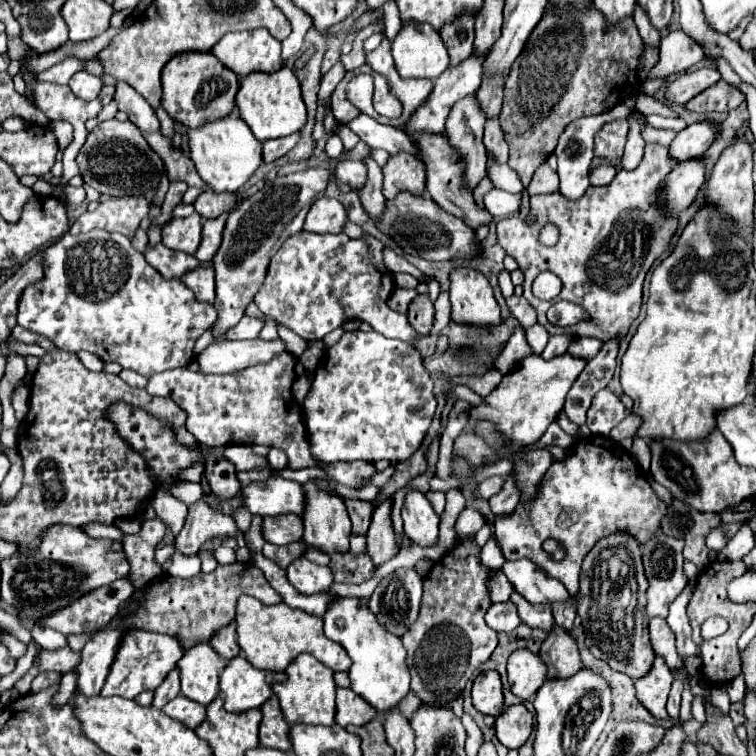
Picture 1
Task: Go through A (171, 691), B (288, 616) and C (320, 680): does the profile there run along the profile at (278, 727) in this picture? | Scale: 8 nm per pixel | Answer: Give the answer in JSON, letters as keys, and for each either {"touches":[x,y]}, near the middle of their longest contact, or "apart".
{"A":"apart","B":"apart","C":{"touches":[281,709]}}

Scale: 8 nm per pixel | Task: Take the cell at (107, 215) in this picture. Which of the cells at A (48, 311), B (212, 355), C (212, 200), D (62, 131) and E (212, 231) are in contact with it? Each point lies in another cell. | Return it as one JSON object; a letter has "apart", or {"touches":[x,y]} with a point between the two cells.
{"A":{"touches":[103,230]},"B":"apart","C":"apart","D":"apart","E":"apart"}

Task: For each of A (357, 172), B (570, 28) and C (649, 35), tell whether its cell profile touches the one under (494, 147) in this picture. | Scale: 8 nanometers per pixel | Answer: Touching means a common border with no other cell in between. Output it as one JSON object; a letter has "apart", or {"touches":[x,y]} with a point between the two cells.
{"A":"apart","B":{"touches":[504,139]},"C":"apart"}

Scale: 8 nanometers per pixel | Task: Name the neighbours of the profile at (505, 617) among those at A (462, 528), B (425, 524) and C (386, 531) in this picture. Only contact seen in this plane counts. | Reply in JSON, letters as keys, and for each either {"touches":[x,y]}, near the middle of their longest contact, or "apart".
{"A":"apart","B":"apart","C":"apart"}

